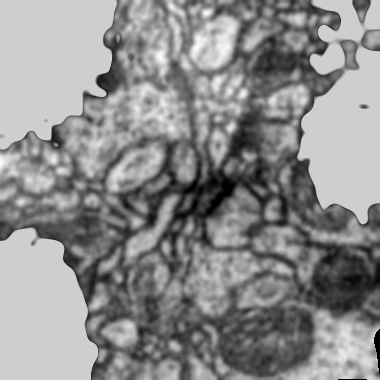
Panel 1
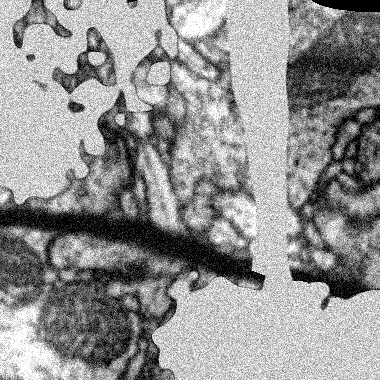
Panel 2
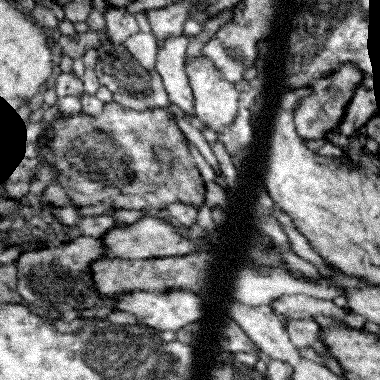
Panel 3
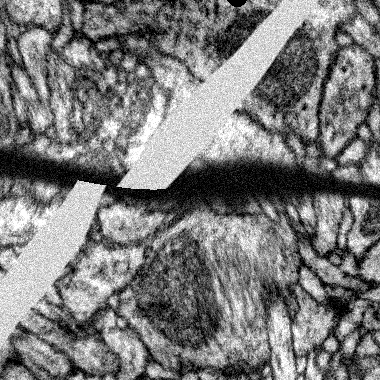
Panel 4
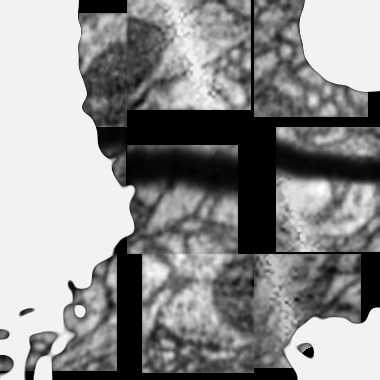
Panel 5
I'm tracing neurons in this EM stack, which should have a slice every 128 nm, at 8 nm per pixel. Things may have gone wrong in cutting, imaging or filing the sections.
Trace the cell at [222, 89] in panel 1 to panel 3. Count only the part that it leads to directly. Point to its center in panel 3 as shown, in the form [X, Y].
[165, 22]

